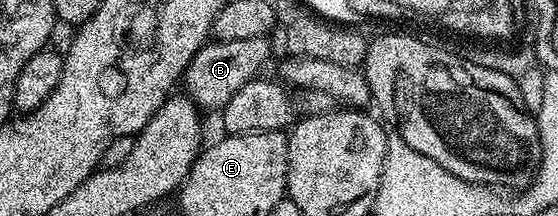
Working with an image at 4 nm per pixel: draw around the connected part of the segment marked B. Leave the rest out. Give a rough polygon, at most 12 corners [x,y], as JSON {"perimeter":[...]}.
{"perimeter":[[266,37],[211,40],[190,61],[185,96],[220,111],[270,57]]}

